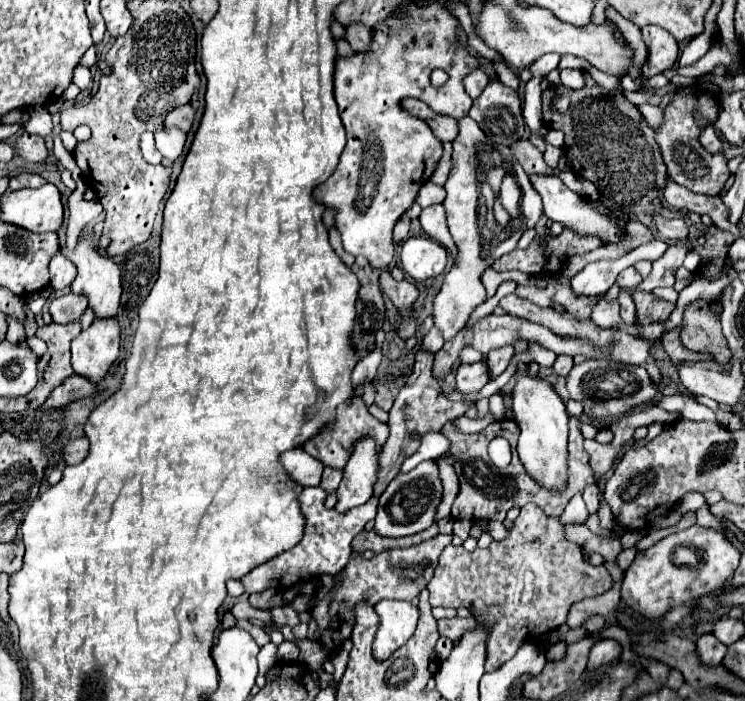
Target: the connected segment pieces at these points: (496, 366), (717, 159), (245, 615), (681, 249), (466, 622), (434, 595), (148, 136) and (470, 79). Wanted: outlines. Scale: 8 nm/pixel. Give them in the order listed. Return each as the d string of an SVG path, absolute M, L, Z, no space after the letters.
M513 346L495 348L493 352L487 354L487 364L489 364L489 370L491 370L491 378L497 378L507 368L507 364L509 364L513 354L515 354Z
M693 92L689 96L675 94L673 102L665 110L665 124L659 128L655 138L661 148L667 172L669 172L669 176L673 176L673 180L677 184L681 184L697 194L717 196L729 178L727 162L725 162L723 154L709 154L707 150L703 150L703 146L699 142L701 130L693 120L693 110L701 110L705 116L709 116L713 120L719 114L719 102L715 96L711 96L707 92Z
M241 600L237 602L233 608L231 608L231 614L237 618L237 620L249 620L249 618L259 618L259 620L269 620L269 610L257 610L253 608L247 600Z
M671 244L667 248L667 252L657 258L653 262L653 270L651 274L635 288L629 288L627 292L631 294L633 290L643 290L643 292L651 292L653 288L657 286L673 286L675 284L675 272L679 266L683 266L683 260L685 256L691 252L693 246L687 246L687 244Z
M451 618L451 620L439 620L439 634L447 638L461 638L463 632L469 632L477 626L477 622L469 618Z
M525 504L521 508L521 514L513 522L513 528L509 528L507 538L499 542L491 542L489 548L481 550L475 548L473 552L467 552L463 546L447 546L439 558L437 570L429 582L431 592L431 606L443 606L443 608L459 608L465 606L471 616L481 622L489 630L487 640L487 660L485 672L496 670L517 652L517 648L527 640L543 640L549 630L555 630L565 624L569 608L591 596L601 596L613 586L613 580L605 566L591 566L583 562L581 548L573 542L569 542L563 534L563 526L557 518L549 518L537 508L535 504Z
M143 132L139 146L141 146L143 158L145 158L149 164L159 164L159 162L161 162L161 154L157 152L155 142L153 142L153 132Z
M473 70L467 78L465 78L465 90L467 94L475 100L477 96L481 96L481 92L485 90L485 86L489 84L489 76L483 70Z

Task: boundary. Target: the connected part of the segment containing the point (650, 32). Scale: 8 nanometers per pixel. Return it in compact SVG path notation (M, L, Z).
M645 26L641 28L643 34L643 42L647 46L647 62L645 62L645 76L655 76L661 74L669 68L673 68L673 64L679 58L679 44L677 40L665 32L663 28L657 26Z

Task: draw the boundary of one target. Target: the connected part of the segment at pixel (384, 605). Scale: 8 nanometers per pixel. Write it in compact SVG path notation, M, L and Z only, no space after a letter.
M381 600L375 612L381 624L373 640L373 658L381 662L413 636L419 612L411 602L401 600Z

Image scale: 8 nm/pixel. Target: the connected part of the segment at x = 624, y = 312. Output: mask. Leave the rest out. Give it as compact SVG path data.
M625 290L619 292L619 316L625 324L635 324L635 304Z

